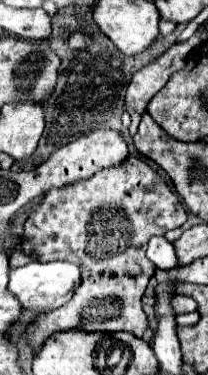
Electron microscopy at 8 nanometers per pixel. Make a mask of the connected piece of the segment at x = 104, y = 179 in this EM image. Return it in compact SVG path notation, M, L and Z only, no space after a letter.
M139 156L127 158L119 166L111 166L107 170L99 170L91 178L83 182L75 182L71 186L61 186L49 190L43 198L41 206L33 210L25 222L25 246L39 262L51 260L67 260L75 262L83 270L83 282L79 290L73 294L69 304L43 314L35 326L27 330L27 338L33 350L39 350L41 344L57 330L63 328L83 328L87 332L131 332L141 338L147 328L147 316L141 308L141 298L149 284L149 278L155 274L155 266L147 262L145 248L147 238L163 236L167 230L179 228L187 222L187 210L179 196L167 186L157 170L153 170Z

